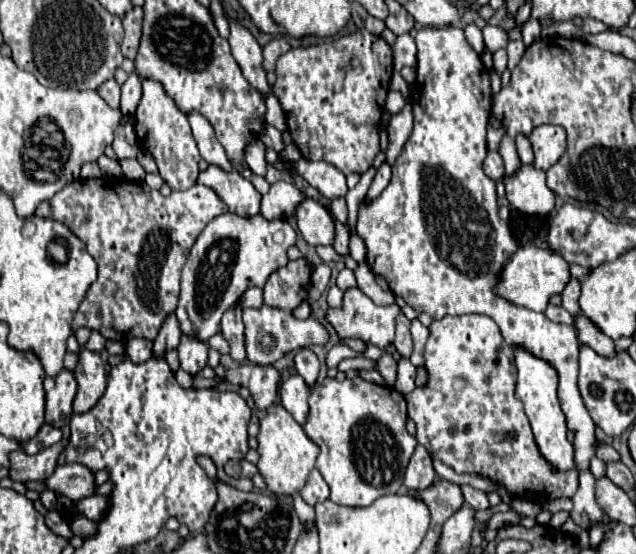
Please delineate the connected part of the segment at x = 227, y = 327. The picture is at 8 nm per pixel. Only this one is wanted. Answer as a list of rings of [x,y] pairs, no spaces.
[[[235,304],[231,306],[221,320],[221,334],[223,338],[229,342],[231,352],[229,356],[237,362],[245,362],[247,354],[245,354],[245,334],[243,334],[243,322],[241,322],[241,306]]]

